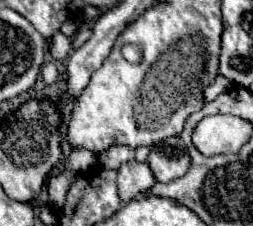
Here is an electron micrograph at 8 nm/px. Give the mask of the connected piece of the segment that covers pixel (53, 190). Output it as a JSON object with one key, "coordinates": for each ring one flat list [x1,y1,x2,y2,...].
{"coordinates":[[69,171,69,173,63,173,63,175,57,175,49,181,49,187,47,187,47,203,55,209,59,209,59,205,63,205,63,197,71,185,71,181,77,177,75,171]]}

